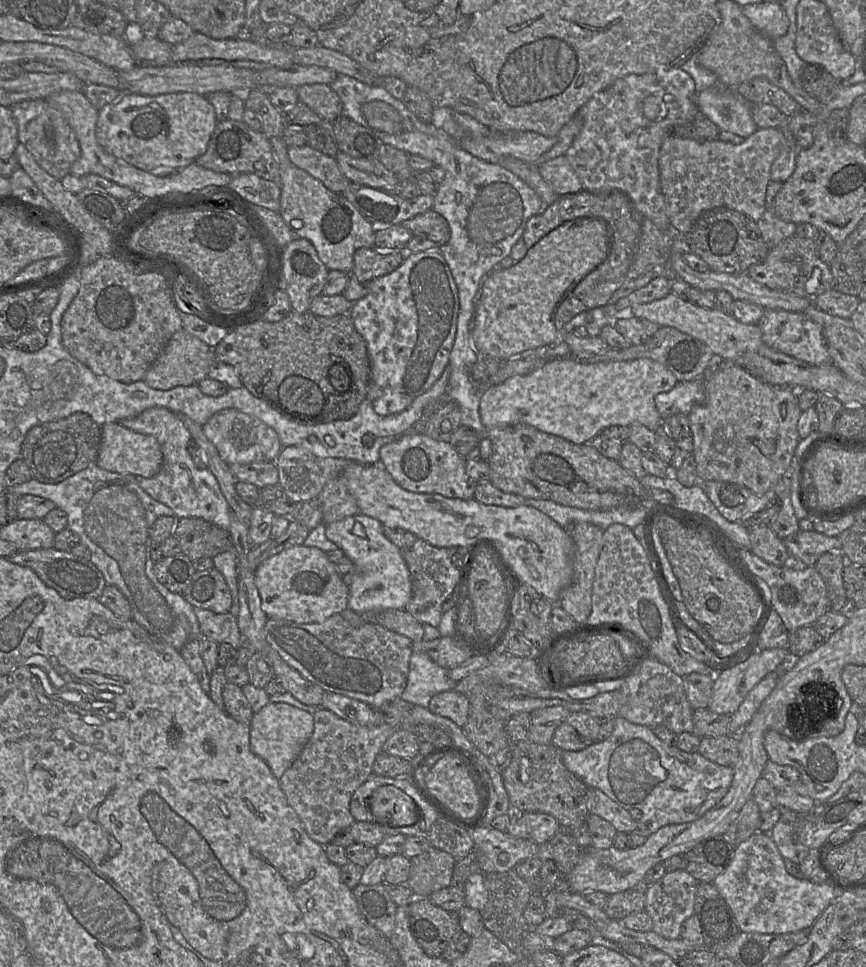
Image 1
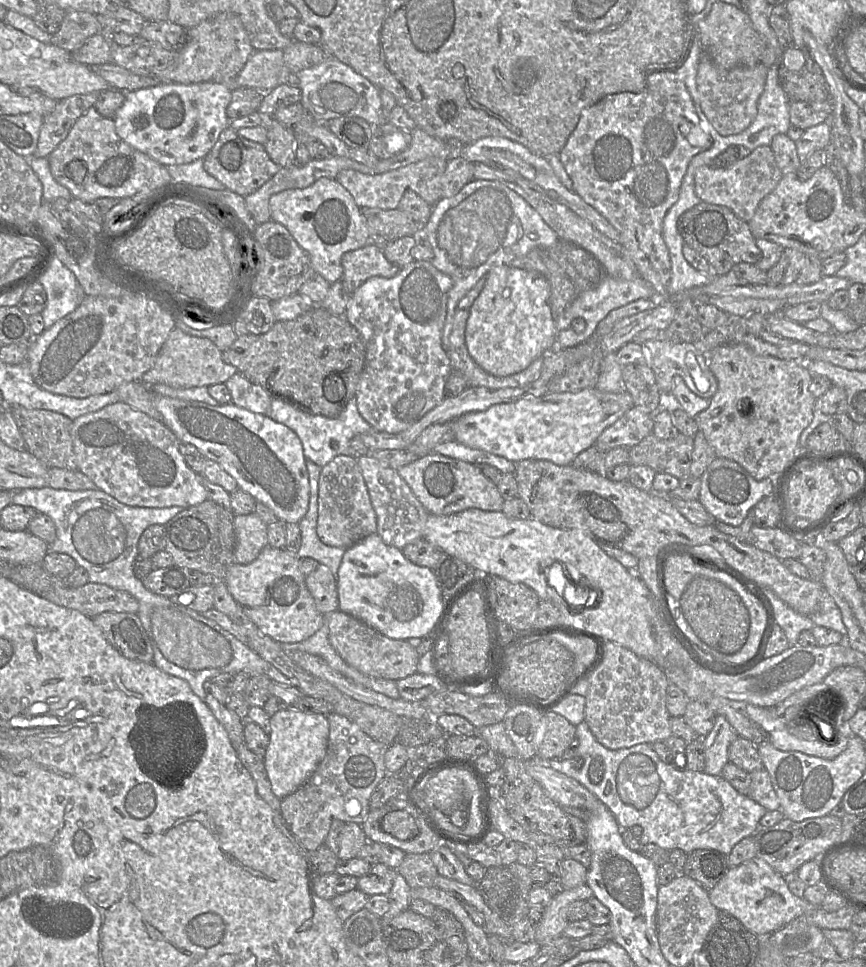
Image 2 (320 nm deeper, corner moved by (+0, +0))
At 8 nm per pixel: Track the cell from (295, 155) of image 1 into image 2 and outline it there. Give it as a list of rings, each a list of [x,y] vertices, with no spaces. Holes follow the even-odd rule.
[[[427,157],[416,163],[381,174],[364,174],[352,169],[342,170],[337,174],[336,180],[349,191],[359,208],[397,209],[407,190],[414,191],[433,206],[442,198],[442,177],[447,160],[440,157]]]

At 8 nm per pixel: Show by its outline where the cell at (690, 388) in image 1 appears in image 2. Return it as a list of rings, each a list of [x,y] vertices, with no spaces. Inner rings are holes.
[[[633,406],[611,426],[607,427],[595,442],[603,453],[616,447],[631,448],[653,432],[654,414],[641,406]]]

